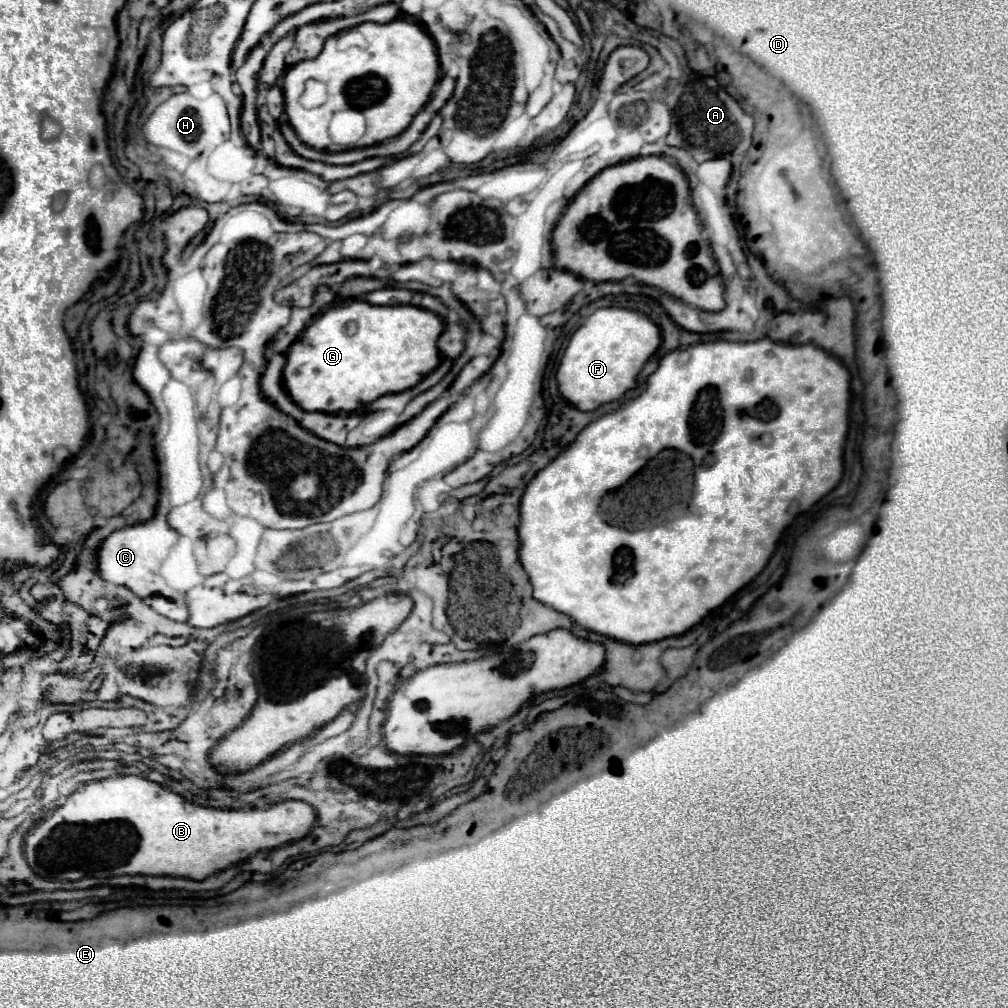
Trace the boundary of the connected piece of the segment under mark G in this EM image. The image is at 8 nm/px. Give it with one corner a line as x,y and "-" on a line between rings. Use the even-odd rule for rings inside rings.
352,299
328,307
286,351
284,387
306,411
354,413
388,393
414,387
440,363
438,337
444,323
436,313
414,305
372,305

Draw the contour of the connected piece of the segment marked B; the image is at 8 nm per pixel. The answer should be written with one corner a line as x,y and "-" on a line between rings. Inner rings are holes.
112,775
108,779
92,781
92,783
82,785
78,791
74,791
68,797
68,801
62,807
54,809
52,815
38,821
38,825
34,825
28,833
28,837
26,837
26,849
24,851
26,851
26,859
28,859
28,865
32,867
32,871
38,873
40,877
52,879
52,881
78,881
82,877
116,877
116,875
136,875
136,873
140,873
140,875
188,877
188,879
202,881
202,879
210,877
216,871
222,871
222,869
226,869
234,863
240,863
240,861
248,859
254,853
270,851
270,849
282,847
286,843
292,843
292,841
298,841
298,839
306,837
312,831
314,821
316,821
316,811
314,811
312,805
308,805
304,801
282,801
282,803
270,805
268,809
212,809
212,807
202,807
202,805
196,805
192,801
186,801
182,795
178,795
172,789
162,787
162,785
158,785
150,779
144,779
144,777
138,777
138,775

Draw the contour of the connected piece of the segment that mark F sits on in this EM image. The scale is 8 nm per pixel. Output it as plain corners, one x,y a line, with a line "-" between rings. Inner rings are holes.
622,307
596,309
572,335
556,379
560,393
580,411
594,411
636,389
638,373
660,345
660,329
644,313

